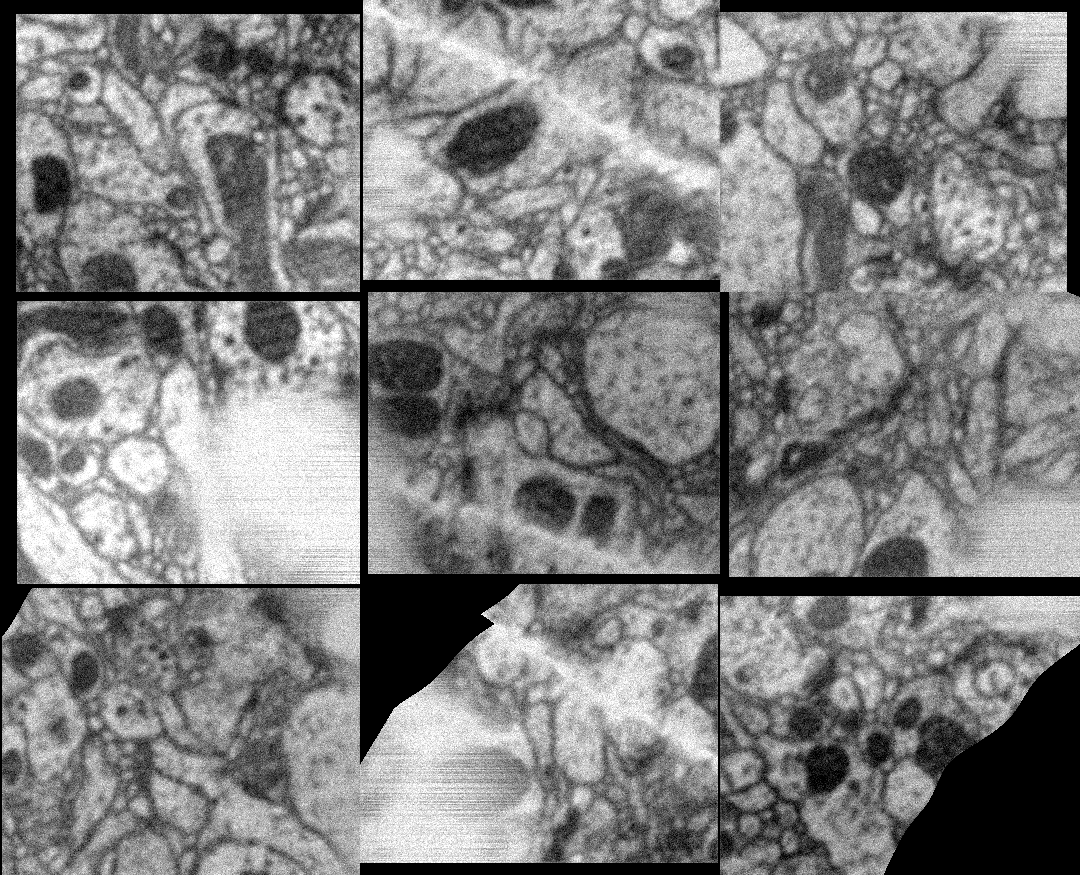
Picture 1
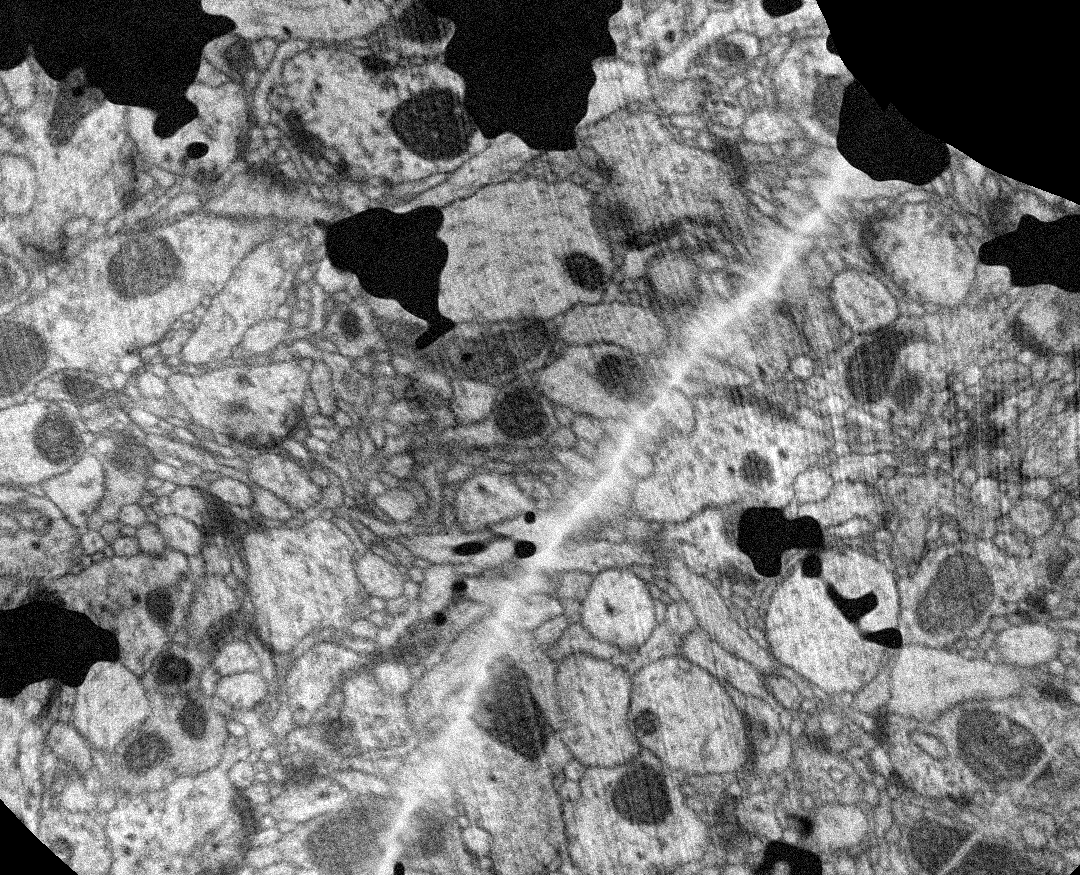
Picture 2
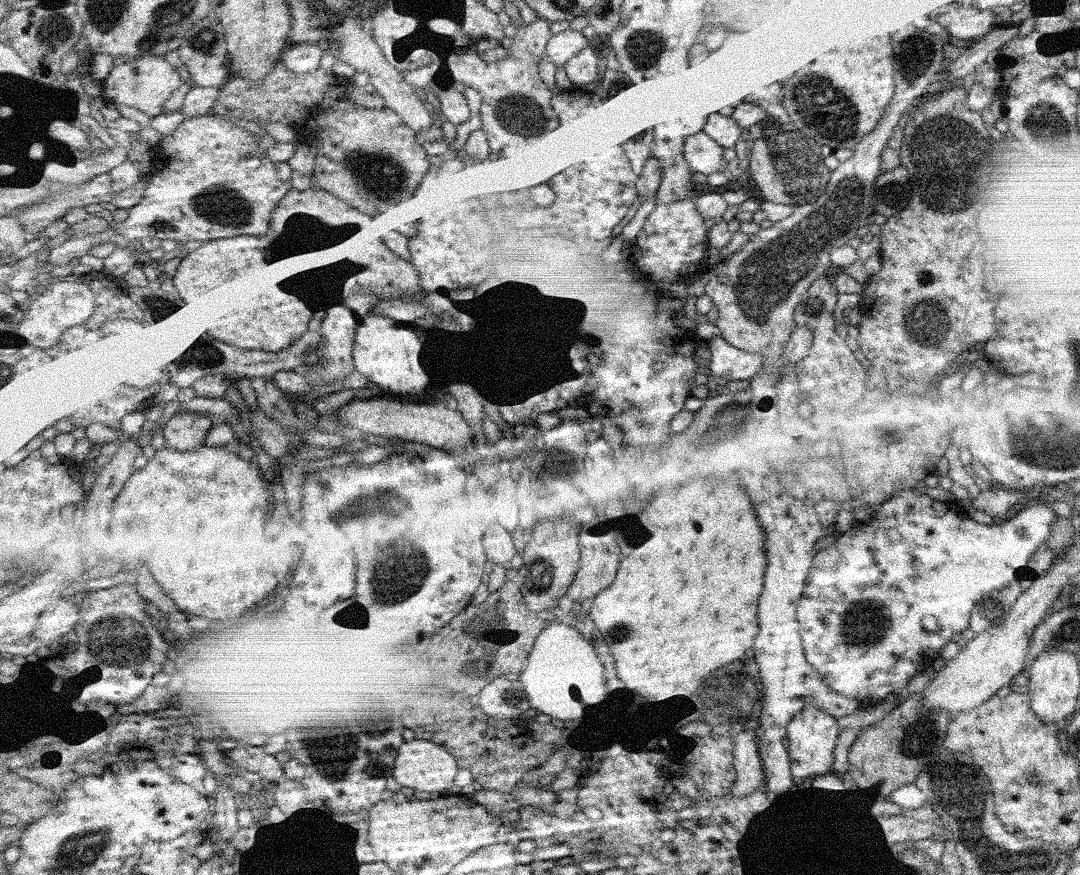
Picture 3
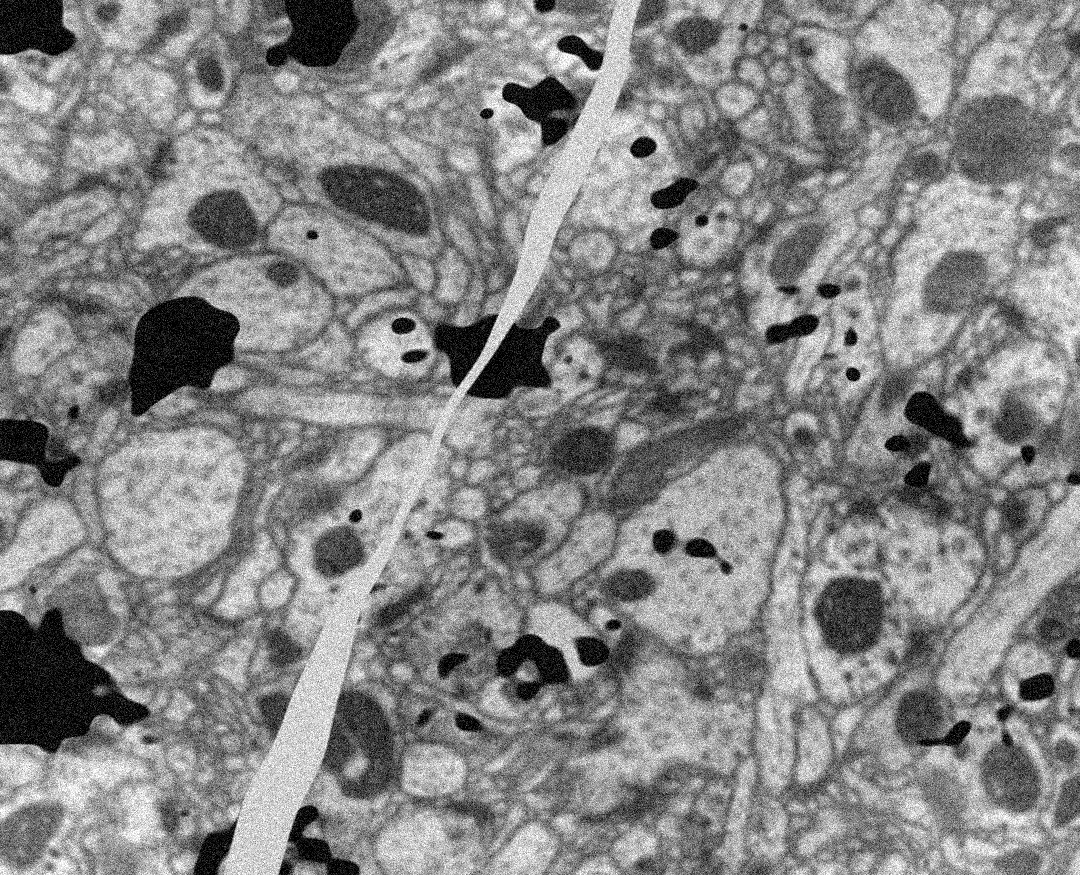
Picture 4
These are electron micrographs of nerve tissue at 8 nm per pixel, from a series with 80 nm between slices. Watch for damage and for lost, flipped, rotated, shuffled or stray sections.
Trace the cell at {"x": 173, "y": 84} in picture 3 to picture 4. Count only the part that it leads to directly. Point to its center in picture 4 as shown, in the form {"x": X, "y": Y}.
{"x": 153, "y": 92}

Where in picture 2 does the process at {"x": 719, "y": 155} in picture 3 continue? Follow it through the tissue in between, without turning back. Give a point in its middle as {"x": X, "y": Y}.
{"x": 179, "y": 532}

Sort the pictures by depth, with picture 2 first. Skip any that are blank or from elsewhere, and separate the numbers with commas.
2, 4, 1, 3

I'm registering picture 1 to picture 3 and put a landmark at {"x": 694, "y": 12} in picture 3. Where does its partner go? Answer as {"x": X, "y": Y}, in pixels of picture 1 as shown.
{"x": 826, "y": 833}

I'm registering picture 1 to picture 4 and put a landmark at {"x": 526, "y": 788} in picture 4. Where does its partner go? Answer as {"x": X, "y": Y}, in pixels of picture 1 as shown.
{"x": 637, "y": 796}

